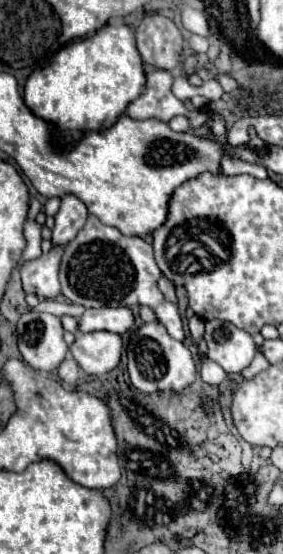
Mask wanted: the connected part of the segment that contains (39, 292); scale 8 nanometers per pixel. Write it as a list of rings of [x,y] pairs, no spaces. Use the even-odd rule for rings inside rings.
[[[55,246],[41,258],[25,262],[21,266],[23,290],[39,298],[57,298],[61,294],[61,286],[57,278],[61,256],[63,256],[63,248]]]

